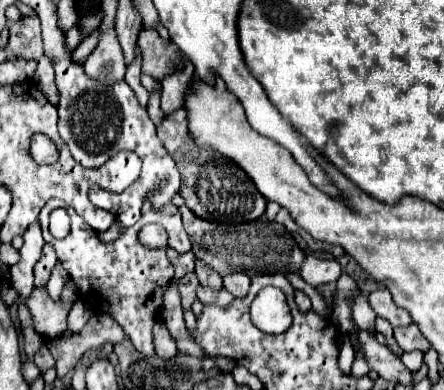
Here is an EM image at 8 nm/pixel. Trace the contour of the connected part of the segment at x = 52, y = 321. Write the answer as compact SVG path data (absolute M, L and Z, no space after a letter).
M67 282L63 286L63 294L59 302L53 302L47 294L47 290L35 288L31 296L27 298L27 306L33 314L33 324L39 334L47 338L55 338L67 330L67 314L71 310L71 304L77 300L77 288L73 282Z

